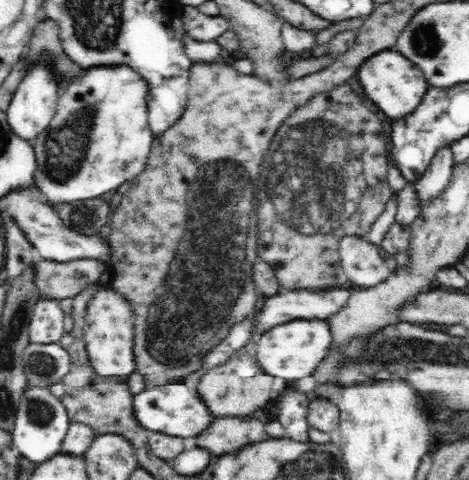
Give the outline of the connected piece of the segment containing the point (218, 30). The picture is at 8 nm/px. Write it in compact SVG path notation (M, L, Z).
M185 5L183 7L183 25L185 33L199 42L216 41L222 34L230 31L226 17L206 16L198 11L197 7Z

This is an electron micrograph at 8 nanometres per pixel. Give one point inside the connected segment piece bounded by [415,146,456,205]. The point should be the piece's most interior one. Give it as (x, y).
(437, 177)

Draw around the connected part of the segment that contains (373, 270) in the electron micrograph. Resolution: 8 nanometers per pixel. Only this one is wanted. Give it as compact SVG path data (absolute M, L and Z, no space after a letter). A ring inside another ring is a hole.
M356 235L345 236L339 242L343 272L350 282L370 288L385 281L390 269L378 253L378 247Z

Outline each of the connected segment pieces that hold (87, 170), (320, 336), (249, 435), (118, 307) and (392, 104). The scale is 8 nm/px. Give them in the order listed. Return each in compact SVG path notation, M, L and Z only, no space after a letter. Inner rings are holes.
M91 67L68 81L69 84L61 88L50 126L32 142L39 167L35 182L54 206L102 197L102 194L116 190L120 184L132 182L138 172L145 170L154 137L148 120L148 87L134 69Z
M318 319L286 321L280 326L271 328L264 336L258 336L256 340L260 342L257 344L257 361L262 370L268 376L284 379L286 384L310 376L332 347L329 321Z
M247 416L214 418L211 425L194 438L192 445L207 448L215 457L235 453L246 445L270 439L266 424Z
M104 287L94 292L87 302L83 326L85 349L96 374L104 377L128 376L135 372L134 356L134 311L127 299L113 287Z
M390 49L376 53L359 66L358 82L364 88L364 94L368 96L368 102L372 100L388 118L400 120L415 108L422 104L423 97L428 90L428 82L422 73L410 60L401 53Z

